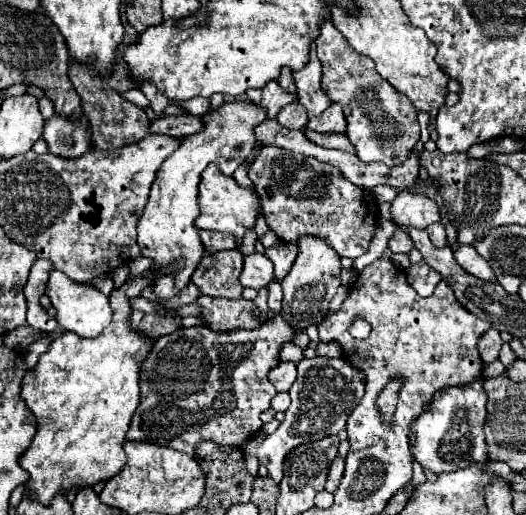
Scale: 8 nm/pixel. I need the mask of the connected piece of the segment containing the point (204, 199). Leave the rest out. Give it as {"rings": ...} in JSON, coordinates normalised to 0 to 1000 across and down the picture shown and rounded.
{"rings":[[[399,318],[380,346],[376,357],[376,400],[380,419],[373,427],[376,447],[414,447],[414,450],[437,450],[449,458],[449,474],[460,474],[460,458],[471,443],[483,443],[483,431],[494,412],[494,384],[487,373],[456,365],[445,346],[426,342],[414,334],[411,318]]]}

